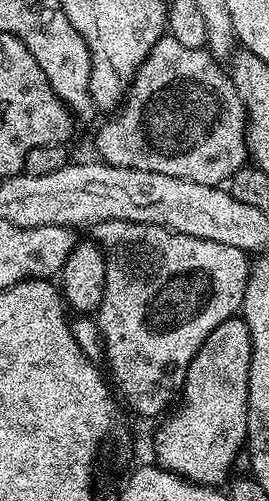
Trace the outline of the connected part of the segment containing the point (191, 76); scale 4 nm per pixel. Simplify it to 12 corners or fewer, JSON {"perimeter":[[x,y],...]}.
{"perimeter":[[161,36],[97,130],[106,164],[211,188],[249,159],[231,75]]}

